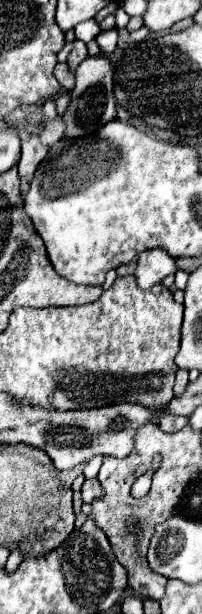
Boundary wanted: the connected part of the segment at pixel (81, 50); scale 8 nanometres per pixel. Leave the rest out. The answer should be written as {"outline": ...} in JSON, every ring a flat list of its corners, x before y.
{"outline":[[74,41,74,51,70,53,68,57,68,67,70,71,76,71,76,67,88,57,88,49,86,49,86,43,82,41]]}

